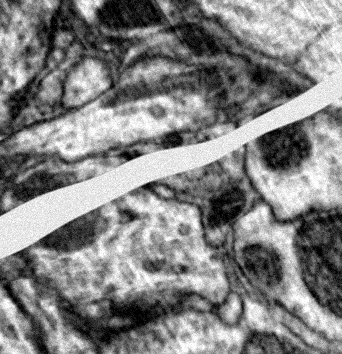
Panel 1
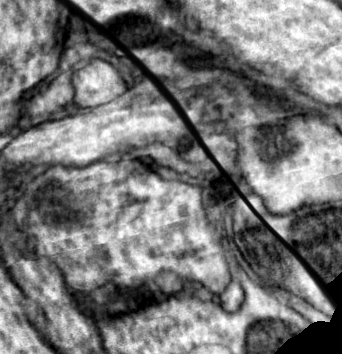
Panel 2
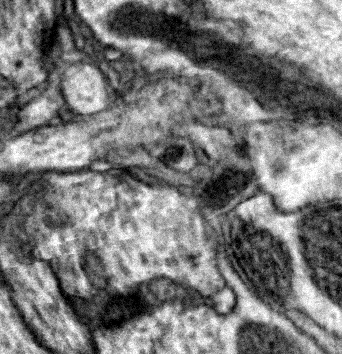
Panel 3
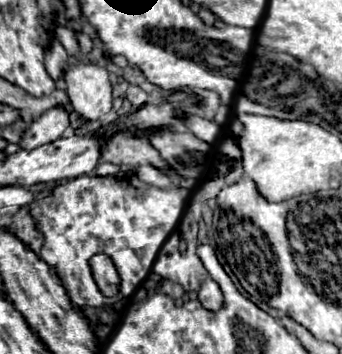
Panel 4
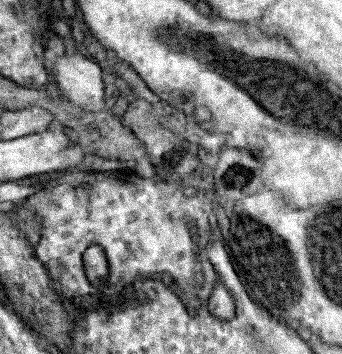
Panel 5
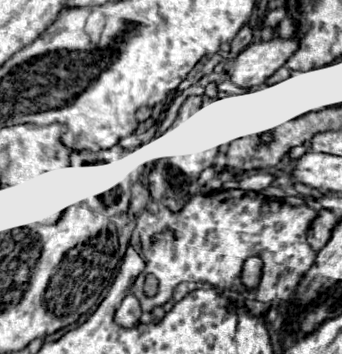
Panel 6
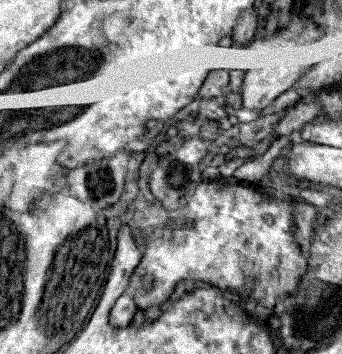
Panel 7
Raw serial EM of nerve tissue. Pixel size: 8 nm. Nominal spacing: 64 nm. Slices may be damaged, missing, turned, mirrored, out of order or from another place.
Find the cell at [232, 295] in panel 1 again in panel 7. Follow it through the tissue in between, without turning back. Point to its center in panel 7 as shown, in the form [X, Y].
[119, 316]

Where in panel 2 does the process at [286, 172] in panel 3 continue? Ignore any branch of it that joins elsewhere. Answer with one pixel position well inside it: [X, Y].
[320, 168]

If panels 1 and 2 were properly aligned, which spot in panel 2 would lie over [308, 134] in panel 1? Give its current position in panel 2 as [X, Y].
[299, 131]

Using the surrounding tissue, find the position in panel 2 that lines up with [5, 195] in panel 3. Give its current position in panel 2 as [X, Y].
[9, 190]

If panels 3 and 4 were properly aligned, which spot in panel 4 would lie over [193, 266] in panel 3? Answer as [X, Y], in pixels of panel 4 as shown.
[181, 260]

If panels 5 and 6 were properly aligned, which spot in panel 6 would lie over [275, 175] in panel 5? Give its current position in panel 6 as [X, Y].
[60, 162]

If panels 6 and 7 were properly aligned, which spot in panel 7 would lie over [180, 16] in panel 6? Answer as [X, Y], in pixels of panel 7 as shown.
[180, 10]

